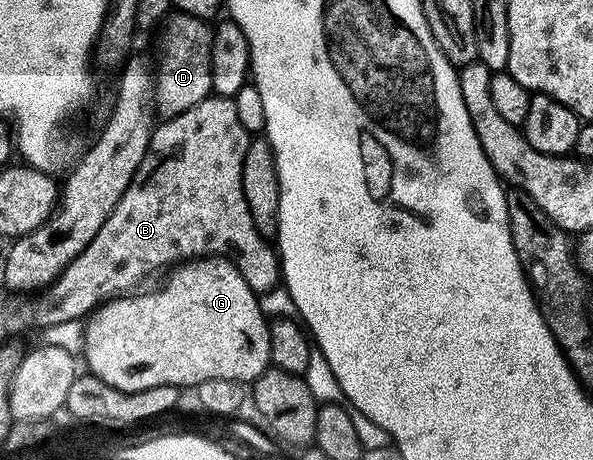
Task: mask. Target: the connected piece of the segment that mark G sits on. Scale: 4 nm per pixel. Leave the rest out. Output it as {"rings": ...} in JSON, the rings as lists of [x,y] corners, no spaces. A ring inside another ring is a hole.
{"rings":[[[223,256],[219,258],[198,258],[179,263],[168,276],[169,278],[157,290],[145,289],[143,292],[132,292],[127,296],[117,296],[103,303],[87,319],[82,330],[82,358],[84,354],[85,360],[88,361],[87,373],[94,375],[95,378],[102,380],[106,384],[110,384],[110,388],[118,388],[122,392],[142,392],[159,386],[175,386],[177,388],[188,386],[188,388],[195,388],[202,380],[214,380],[215,378],[251,384],[256,381],[256,378],[263,370],[269,369],[272,361],[270,336],[268,335],[270,322],[269,319],[264,319],[264,314],[260,311],[261,299],[256,291],[250,288],[250,284],[246,284],[246,280],[238,272],[235,264],[229,262]]]}

